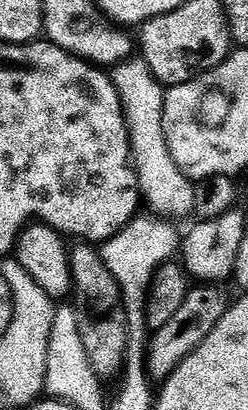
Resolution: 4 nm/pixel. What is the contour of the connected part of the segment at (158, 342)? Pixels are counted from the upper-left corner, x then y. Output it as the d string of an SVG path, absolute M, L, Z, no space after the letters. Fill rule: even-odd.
M217 286L190 287L187 298L183 302L183 306L179 306L175 318L171 318L171 322L167 322L167 326L156 329L148 337L145 366L150 381L164 382L168 380L169 375L204 342L207 334L211 334L211 330L223 318L227 307L227 299L225 300L221 290Z

